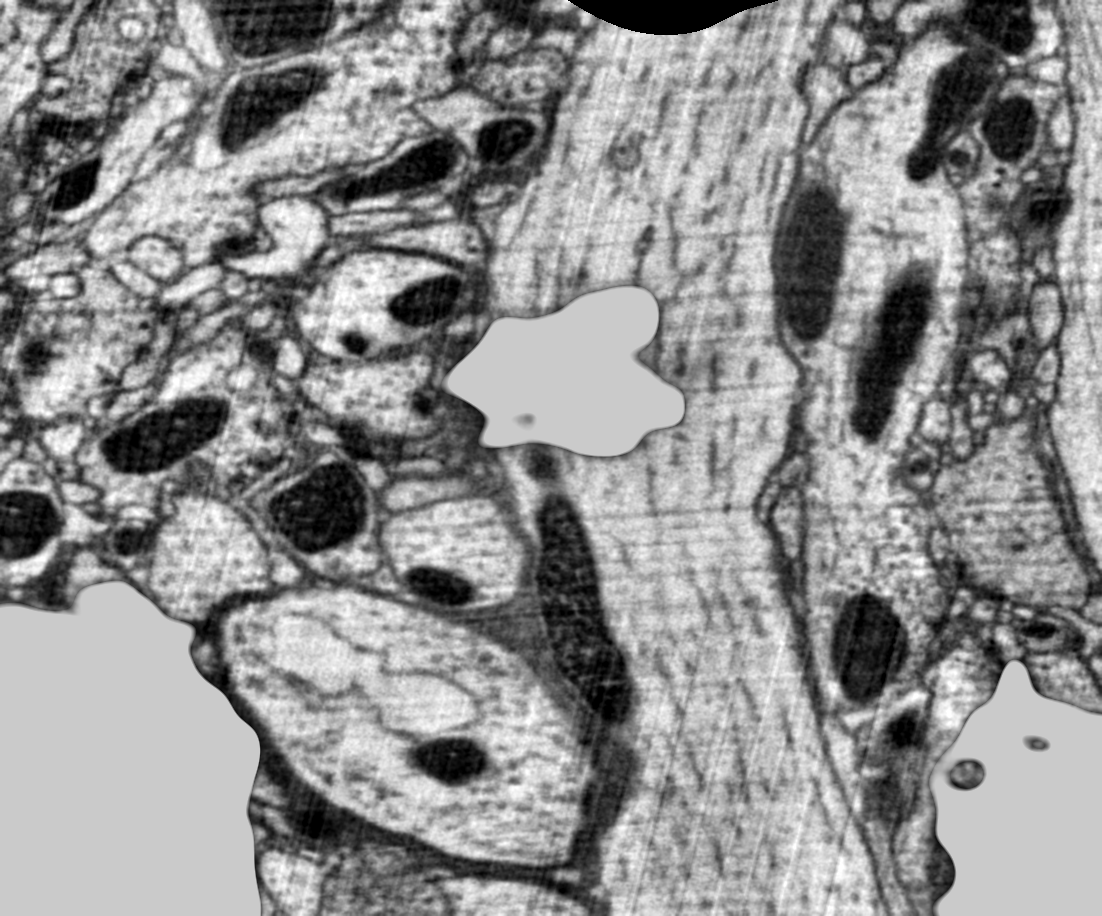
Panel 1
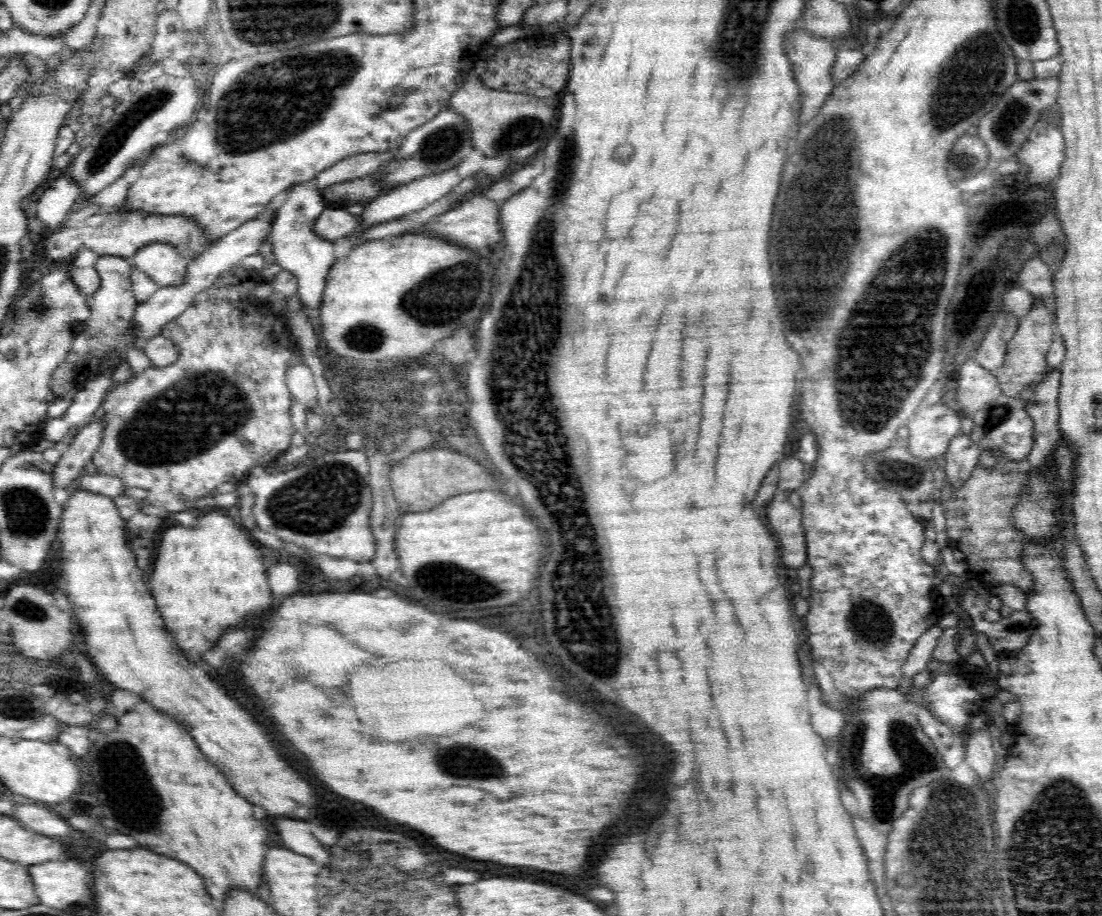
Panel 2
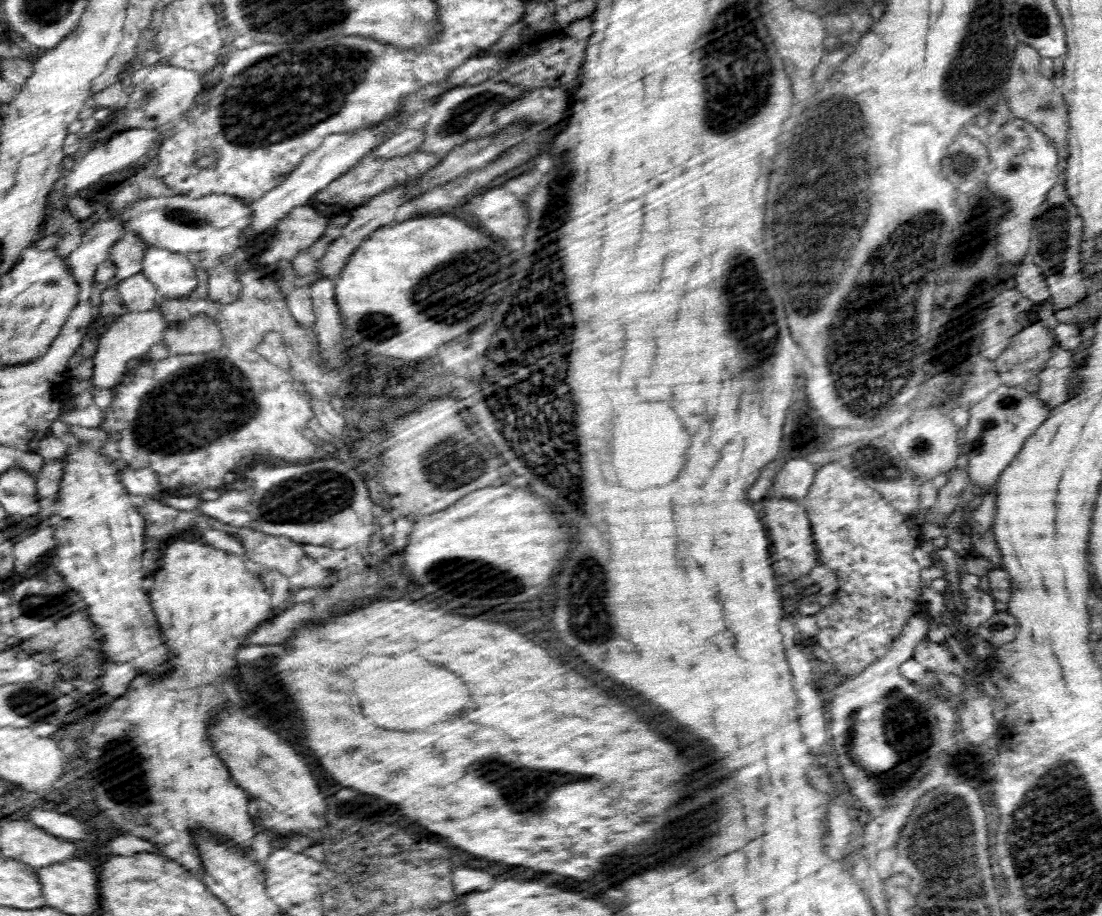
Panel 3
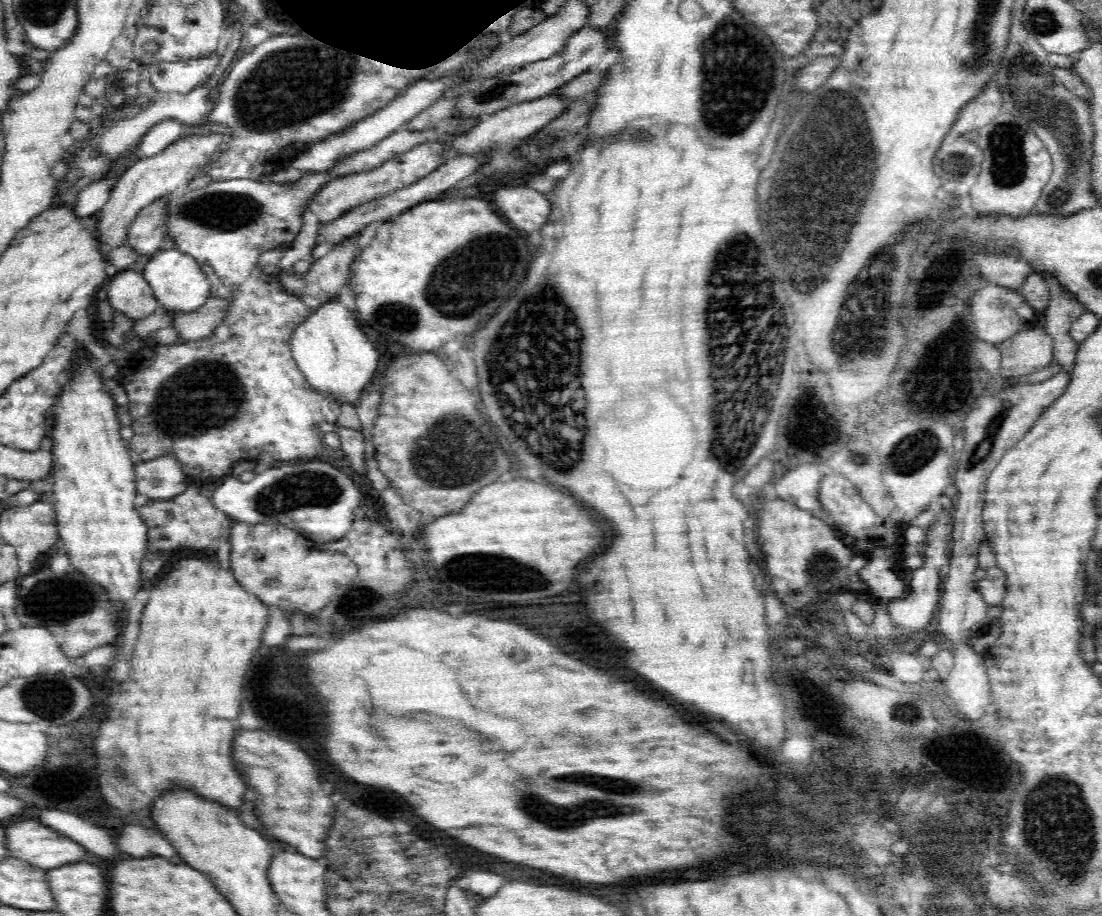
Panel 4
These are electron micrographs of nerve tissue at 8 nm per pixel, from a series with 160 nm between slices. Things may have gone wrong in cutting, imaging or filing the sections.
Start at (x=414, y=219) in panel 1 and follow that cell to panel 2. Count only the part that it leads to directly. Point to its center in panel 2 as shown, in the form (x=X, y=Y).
(x=332, y=224)

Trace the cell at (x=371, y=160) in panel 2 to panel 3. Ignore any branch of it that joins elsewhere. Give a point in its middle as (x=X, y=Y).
(x=402, y=142)

